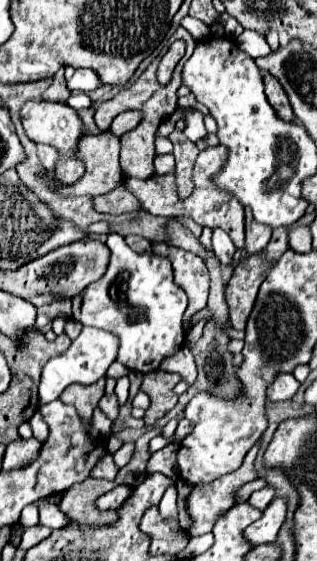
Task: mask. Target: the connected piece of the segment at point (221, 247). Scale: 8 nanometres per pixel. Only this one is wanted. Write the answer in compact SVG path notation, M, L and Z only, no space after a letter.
M214 228L212 250L214 250L214 254L218 256L218 260L220 260L224 266L230 266L230 264L232 264L232 260L234 260L234 252L236 252L236 246L234 246L234 242L230 240L230 236L228 236L224 230Z

